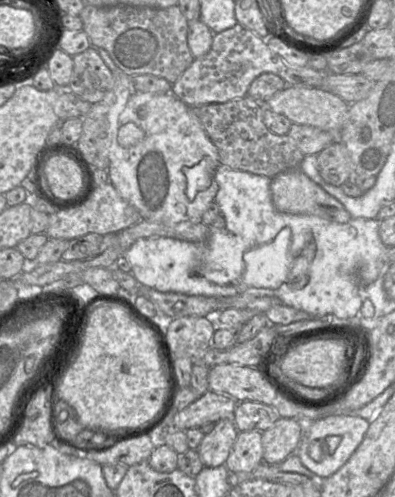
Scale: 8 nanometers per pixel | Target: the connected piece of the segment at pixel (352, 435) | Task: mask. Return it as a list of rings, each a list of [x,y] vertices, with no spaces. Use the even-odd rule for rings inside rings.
[[[331,415],[304,424],[304,432],[296,453],[302,464],[319,479],[338,471],[361,444],[369,421],[358,416]]]

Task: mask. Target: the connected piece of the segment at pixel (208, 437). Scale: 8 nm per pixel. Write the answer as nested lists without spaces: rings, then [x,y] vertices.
[[[232,418],[216,422],[214,429],[204,435],[197,448],[204,466],[215,468],[225,465],[238,433]]]

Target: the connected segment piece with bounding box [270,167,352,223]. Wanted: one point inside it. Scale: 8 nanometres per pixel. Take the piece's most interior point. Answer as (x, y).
(293, 192)

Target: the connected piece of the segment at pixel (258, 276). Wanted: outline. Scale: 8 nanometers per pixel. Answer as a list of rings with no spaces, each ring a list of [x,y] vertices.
[[[283,228],[277,236],[269,243],[256,246],[245,252],[243,261],[245,264],[243,283],[248,288],[277,289],[287,278],[292,261],[290,254],[291,229]]]

